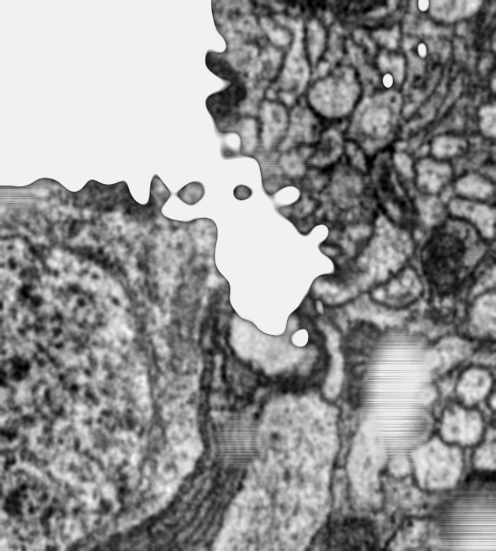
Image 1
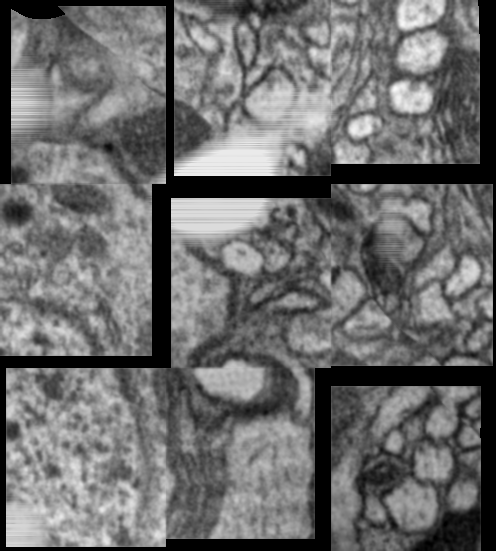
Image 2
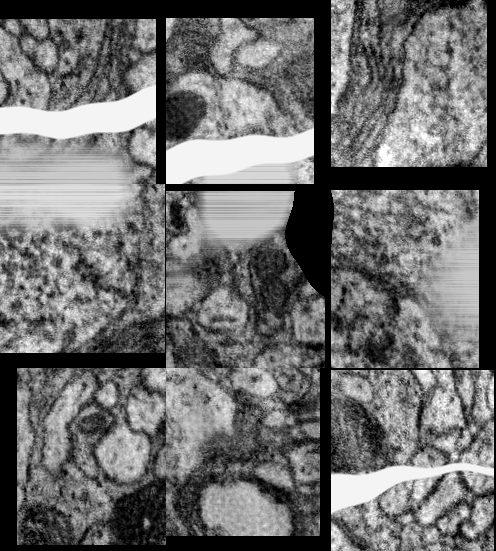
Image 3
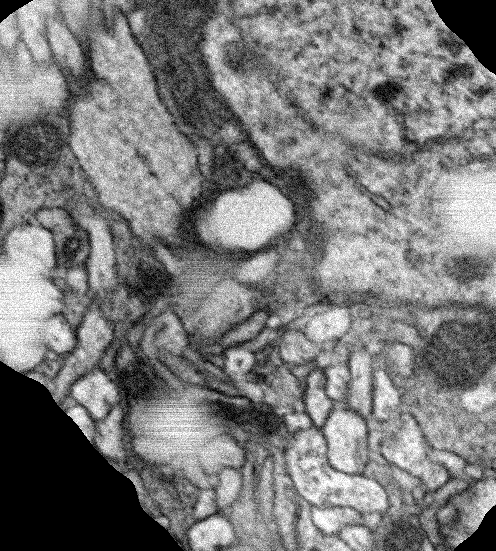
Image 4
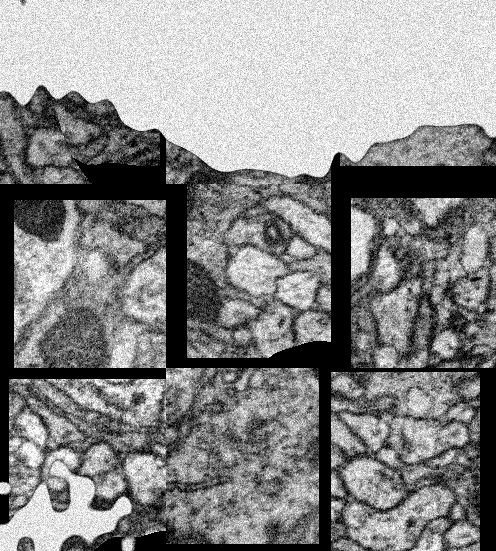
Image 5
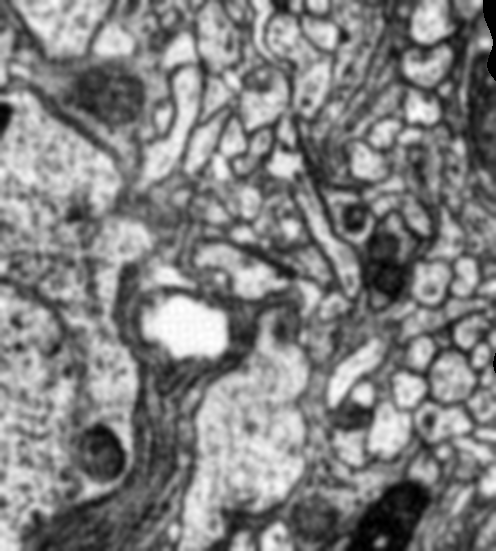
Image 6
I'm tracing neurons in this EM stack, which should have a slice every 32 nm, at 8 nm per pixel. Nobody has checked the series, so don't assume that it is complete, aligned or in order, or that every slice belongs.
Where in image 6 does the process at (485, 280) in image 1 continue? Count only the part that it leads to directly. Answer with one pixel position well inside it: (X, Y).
(452, 241)

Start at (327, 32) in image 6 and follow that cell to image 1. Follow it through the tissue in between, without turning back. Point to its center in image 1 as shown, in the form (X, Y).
(392, 66)

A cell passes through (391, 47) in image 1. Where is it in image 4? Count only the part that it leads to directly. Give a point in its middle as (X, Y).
(357, 538)

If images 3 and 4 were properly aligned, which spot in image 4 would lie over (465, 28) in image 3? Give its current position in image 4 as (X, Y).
(157, 202)

